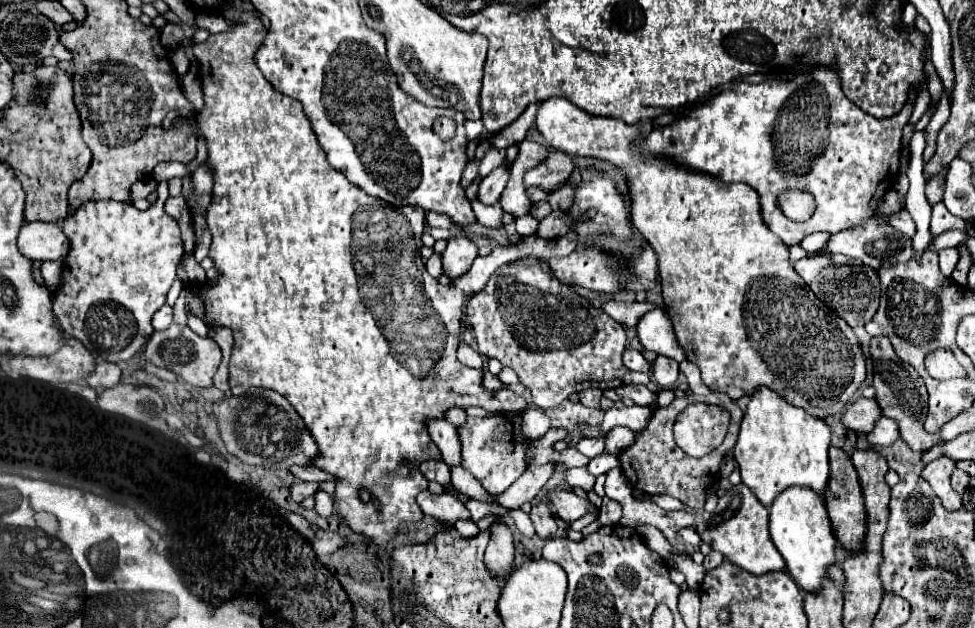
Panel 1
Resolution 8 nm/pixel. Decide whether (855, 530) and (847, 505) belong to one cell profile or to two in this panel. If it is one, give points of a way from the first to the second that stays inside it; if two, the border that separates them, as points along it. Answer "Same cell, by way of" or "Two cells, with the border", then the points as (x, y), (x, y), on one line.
Same cell, by way of (845, 518)

